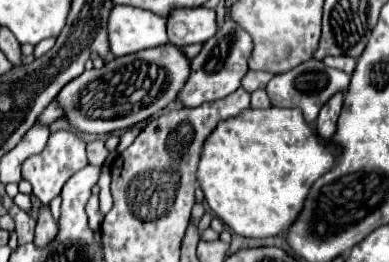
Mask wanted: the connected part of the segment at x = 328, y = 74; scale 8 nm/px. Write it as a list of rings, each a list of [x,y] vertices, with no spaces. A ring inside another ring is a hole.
[[[309,60],[309,62],[303,62],[287,72],[281,72],[281,74],[275,74],[271,78],[271,82],[267,84],[267,94],[271,98],[271,104],[273,106],[281,106],[281,108],[293,108],[293,106],[299,106],[303,110],[303,116],[305,120],[311,124],[321,106],[335,94],[335,92],[345,92],[349,86],[349,74],[341,72],[341,70],[335,70],[335,68],[327,68],[321,60]]]

